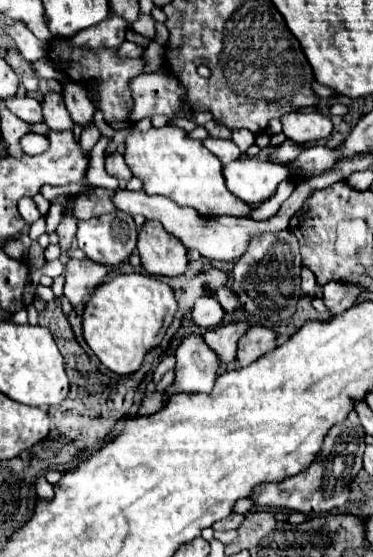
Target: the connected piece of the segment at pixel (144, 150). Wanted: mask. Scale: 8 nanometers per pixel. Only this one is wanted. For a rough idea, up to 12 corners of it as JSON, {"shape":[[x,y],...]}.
{"shape":[[177,125],[131,131],[125,163],[199,213],[271,219],[291,179],[251,209],[225,187],[221,161]]}

